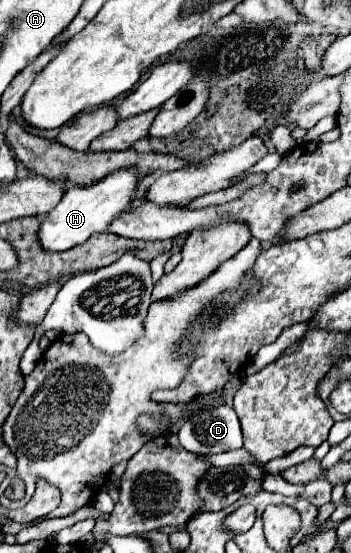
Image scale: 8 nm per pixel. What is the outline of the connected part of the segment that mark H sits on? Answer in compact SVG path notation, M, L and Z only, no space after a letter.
M121 169L91 187L67 189L63 199L57 203L57 207L51 213L47 213L45 219L41 221L41 227L37 231L39 245L51 253L67 251L87 241L93 233L103 233L111 225L111 221L131 205L137 183L139 183L139 175L133 169Z

